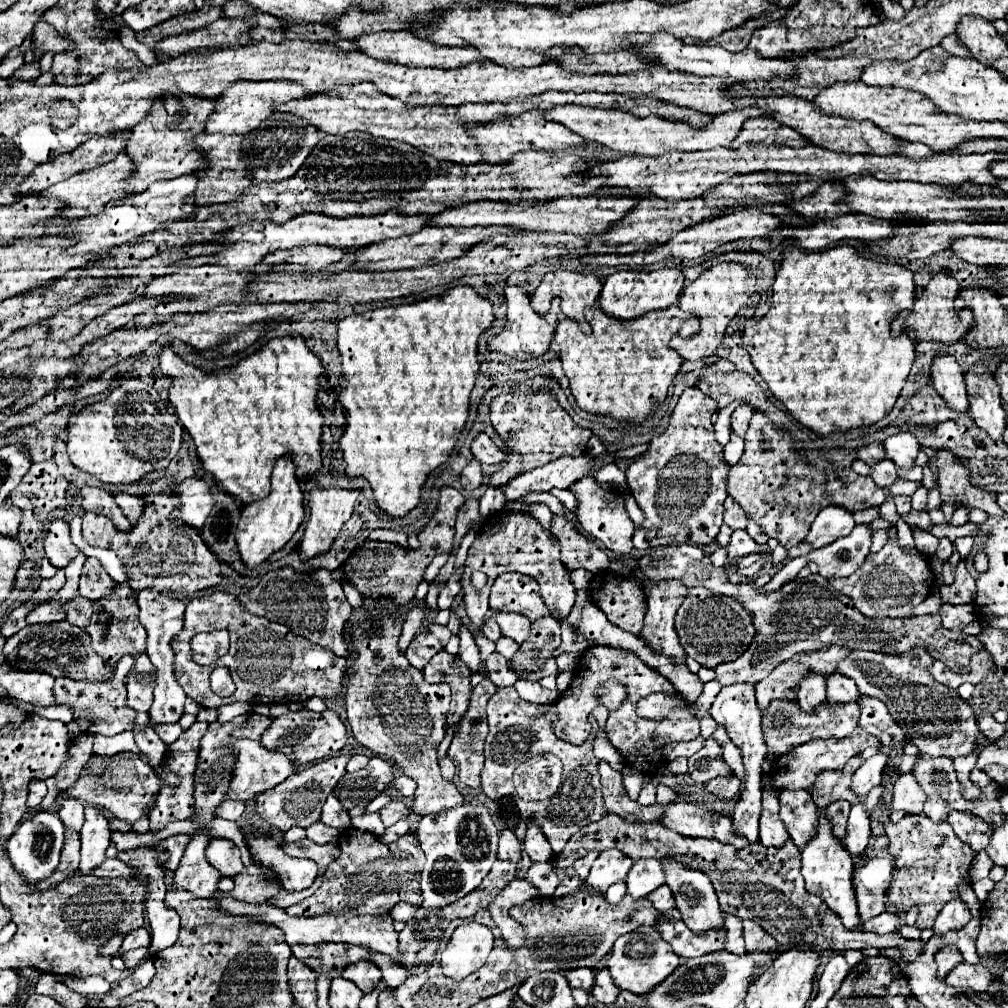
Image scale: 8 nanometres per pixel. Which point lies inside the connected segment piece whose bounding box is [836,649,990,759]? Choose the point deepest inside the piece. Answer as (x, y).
(935, 719)

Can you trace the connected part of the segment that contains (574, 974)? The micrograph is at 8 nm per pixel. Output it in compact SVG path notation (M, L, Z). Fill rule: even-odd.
M578 968L572 971L562 971L564 977L570 981L571 987L580 987L584 989L588 995L592 994L592 989L595 984L595 977L591 969Z

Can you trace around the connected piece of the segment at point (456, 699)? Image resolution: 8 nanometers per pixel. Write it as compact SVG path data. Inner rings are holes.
M446 651L436 653L430 663L424 667L424 677L428 683L447 683L452 692L452 701L446 717L446 725L457 724L468 709L470 703L470 673L462 667L462 661L456 655Z

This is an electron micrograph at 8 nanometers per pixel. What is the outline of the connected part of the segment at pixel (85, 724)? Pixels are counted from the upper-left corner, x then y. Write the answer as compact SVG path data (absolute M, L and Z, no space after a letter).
M124 655L117 663L117 668L110 681L102 683L90 683L90 681L64 681L58 693L58 679L54 685L54 697L56 703L68 703L74 707L74 721L82 727L84 733L90 735L116 735L124 731L126 727L132 725L136 713L126 707L126 685L124 685L125 676L128 675L133 667L134 659L131 655Z

